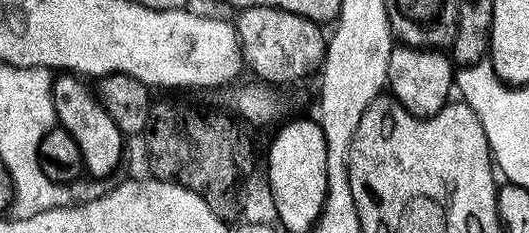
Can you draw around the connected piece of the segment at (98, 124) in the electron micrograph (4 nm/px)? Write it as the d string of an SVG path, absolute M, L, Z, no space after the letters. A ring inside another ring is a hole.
M61 75L53 82L53 102L55 103L55 111L60 128L65 129L71 139L75 139L75 143L79 143L79 151L83 155L83 163L85 164L85 173L93 177L105 177L117 164L121 161L121 141L123 134L119 127L112 121L108 111L101 106L97 100L94 90L84 85L86 82L77 75Z

